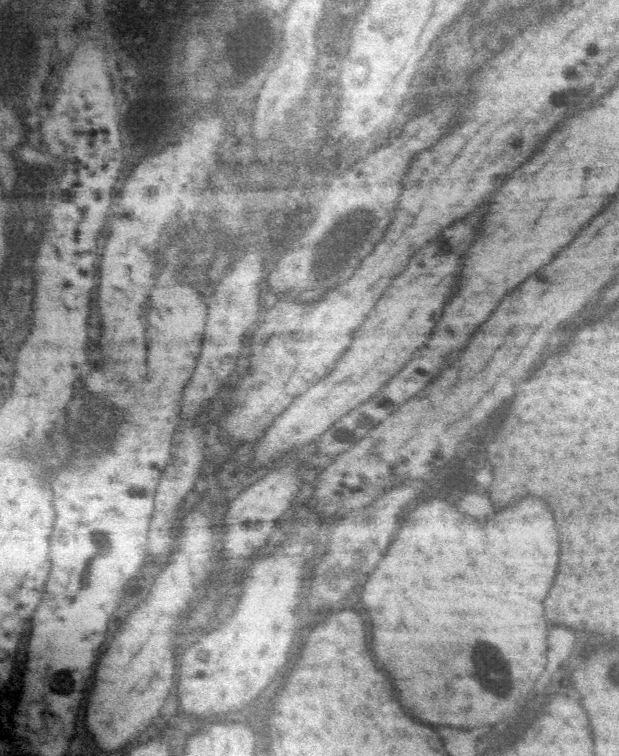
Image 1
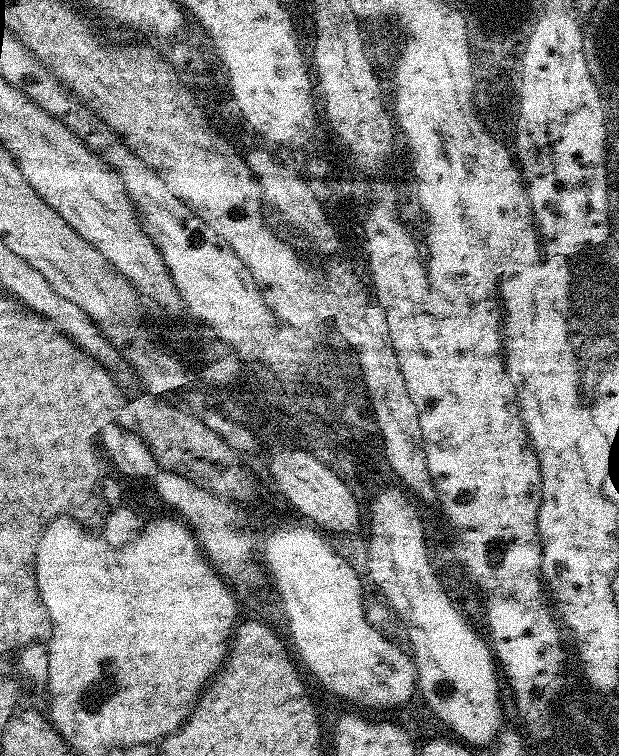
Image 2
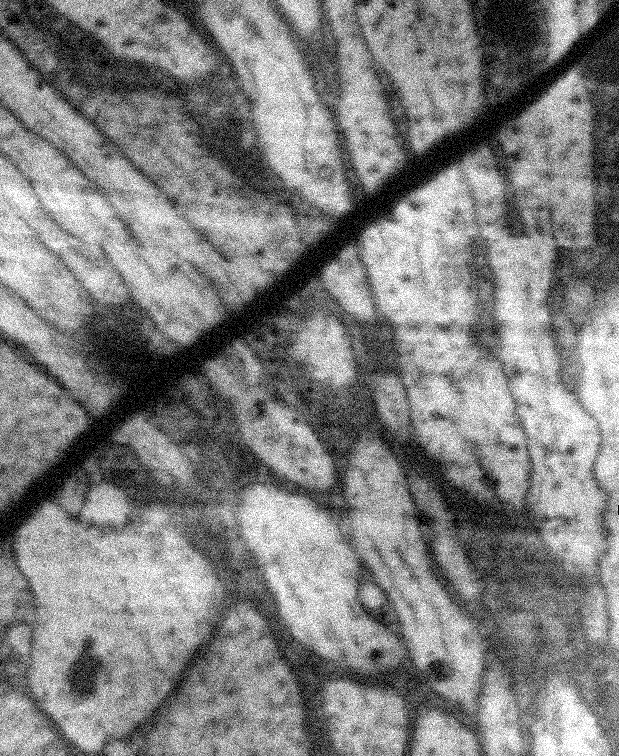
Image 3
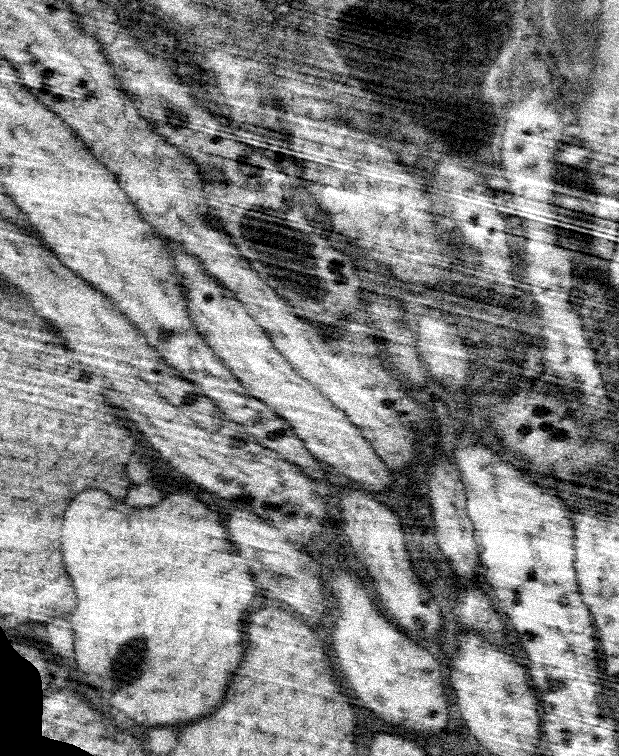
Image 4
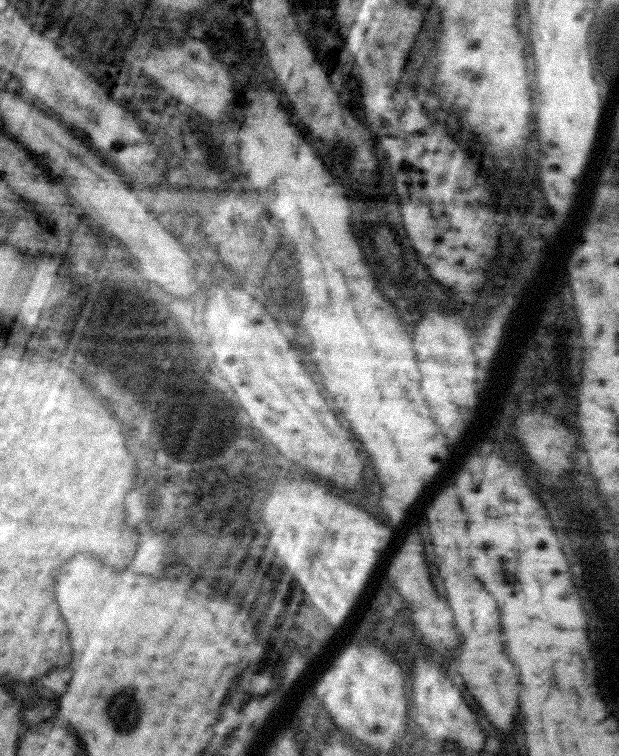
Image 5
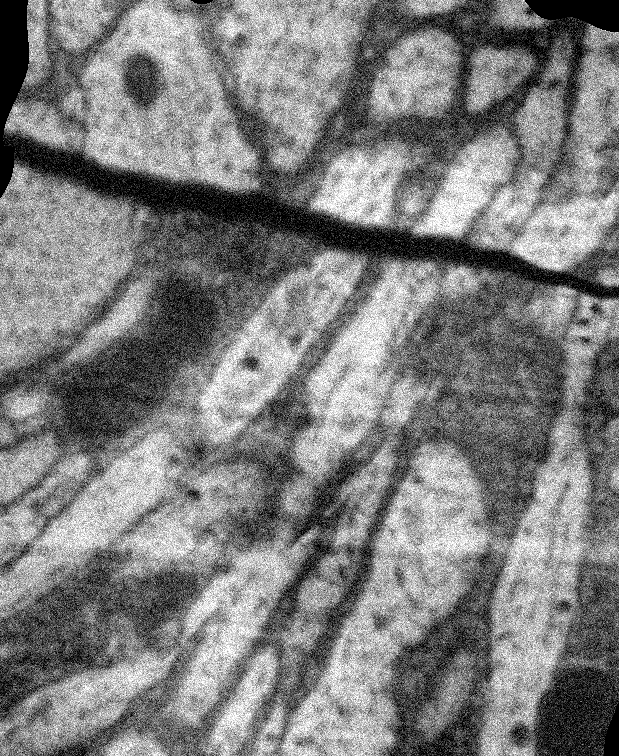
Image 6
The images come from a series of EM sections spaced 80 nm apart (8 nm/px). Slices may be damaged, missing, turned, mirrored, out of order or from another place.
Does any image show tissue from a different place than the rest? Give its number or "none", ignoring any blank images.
none

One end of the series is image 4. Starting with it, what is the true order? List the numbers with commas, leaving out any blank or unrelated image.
4, 1, 2, 3, 6, 5

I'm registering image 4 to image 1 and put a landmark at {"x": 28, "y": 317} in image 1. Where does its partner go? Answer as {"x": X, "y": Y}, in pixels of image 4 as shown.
{"x": 590, "y": 317}

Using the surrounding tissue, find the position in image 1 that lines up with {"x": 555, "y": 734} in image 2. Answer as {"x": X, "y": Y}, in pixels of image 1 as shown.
{"x": 41, "y": 725}

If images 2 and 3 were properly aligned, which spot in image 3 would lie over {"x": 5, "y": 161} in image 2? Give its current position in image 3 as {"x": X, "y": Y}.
{"x": 12, "y": 181}

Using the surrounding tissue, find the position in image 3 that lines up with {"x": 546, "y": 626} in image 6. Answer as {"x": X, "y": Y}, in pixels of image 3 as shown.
{"x": 567, "y": 117}

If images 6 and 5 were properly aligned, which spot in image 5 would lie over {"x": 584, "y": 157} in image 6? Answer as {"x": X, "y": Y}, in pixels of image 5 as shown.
{"x": 547, "y": 661}

